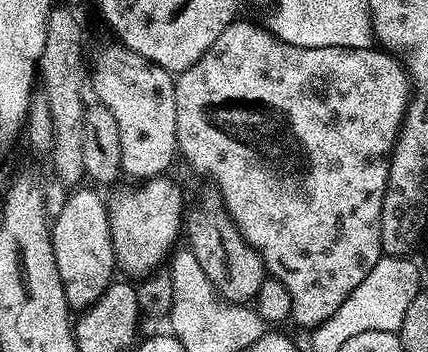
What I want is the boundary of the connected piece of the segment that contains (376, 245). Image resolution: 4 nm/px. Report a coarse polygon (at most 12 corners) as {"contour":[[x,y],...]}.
{"contour":[[236,19],[175,76],[181,160],[336,315],[384,256],[412,82]]}

